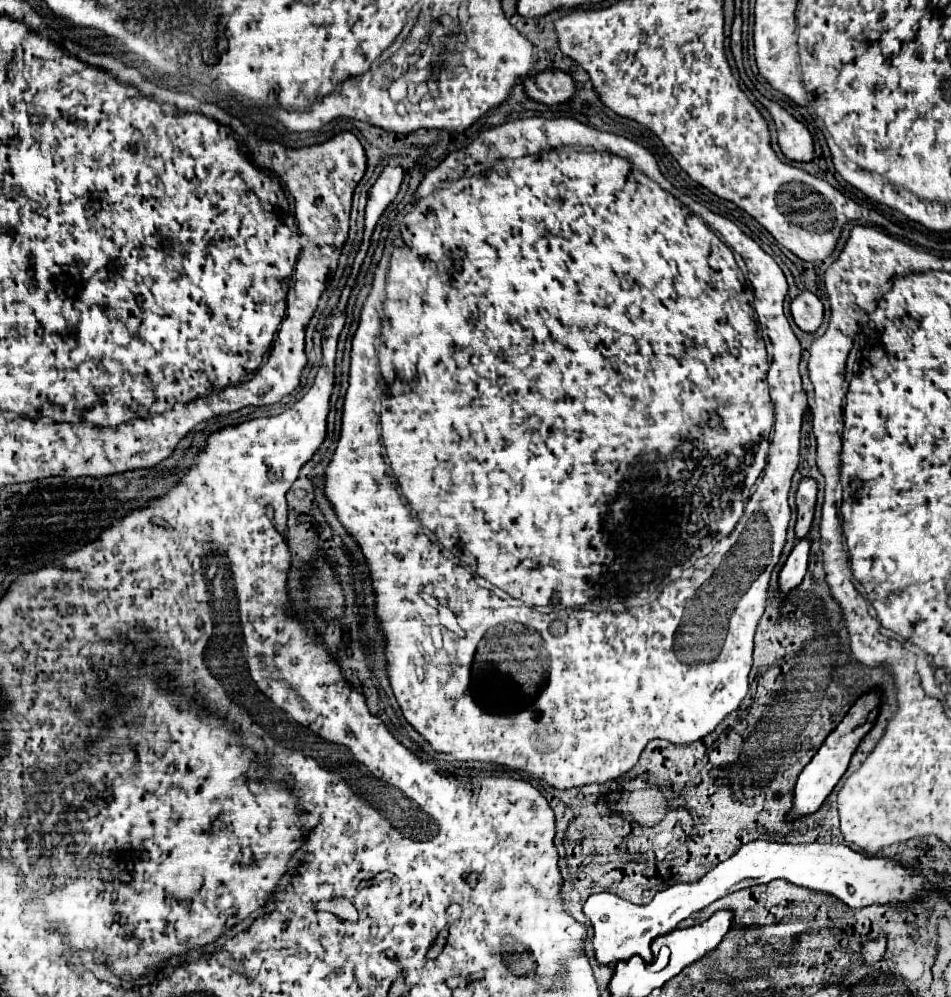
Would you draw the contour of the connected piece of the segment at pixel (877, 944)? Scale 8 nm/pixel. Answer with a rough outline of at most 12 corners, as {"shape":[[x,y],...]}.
{"shape":[[886,937],[864,945],[862,959],[874,963],[882,959]]}

